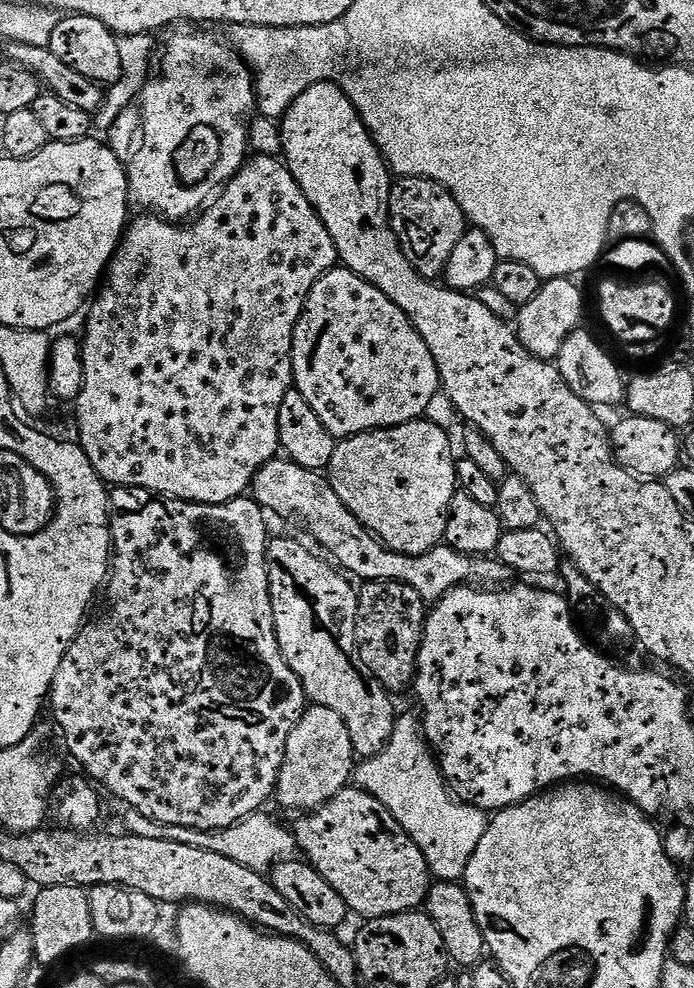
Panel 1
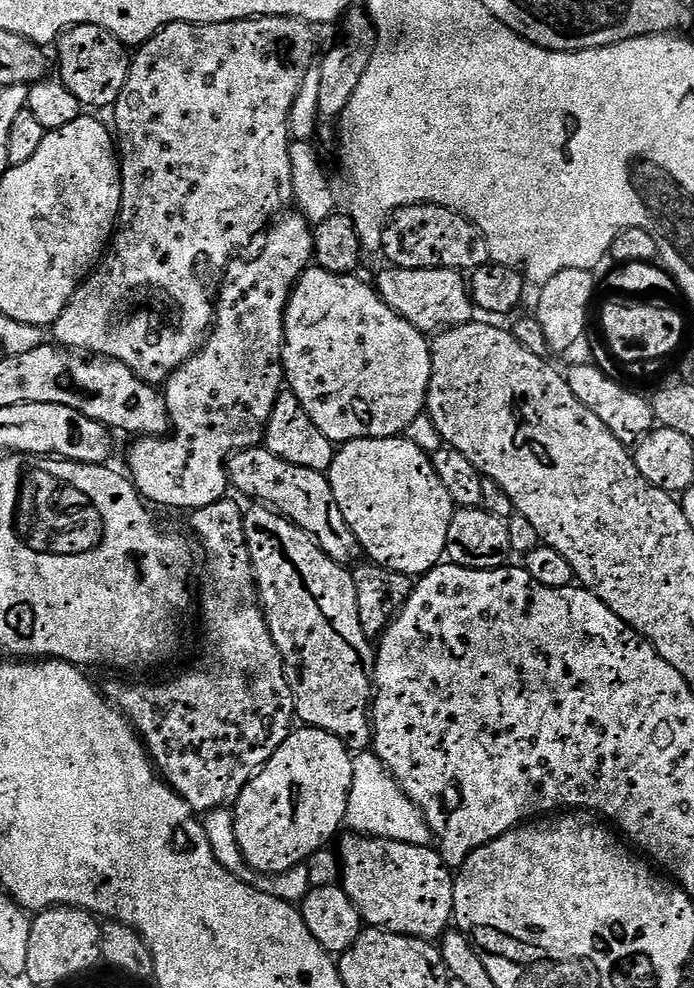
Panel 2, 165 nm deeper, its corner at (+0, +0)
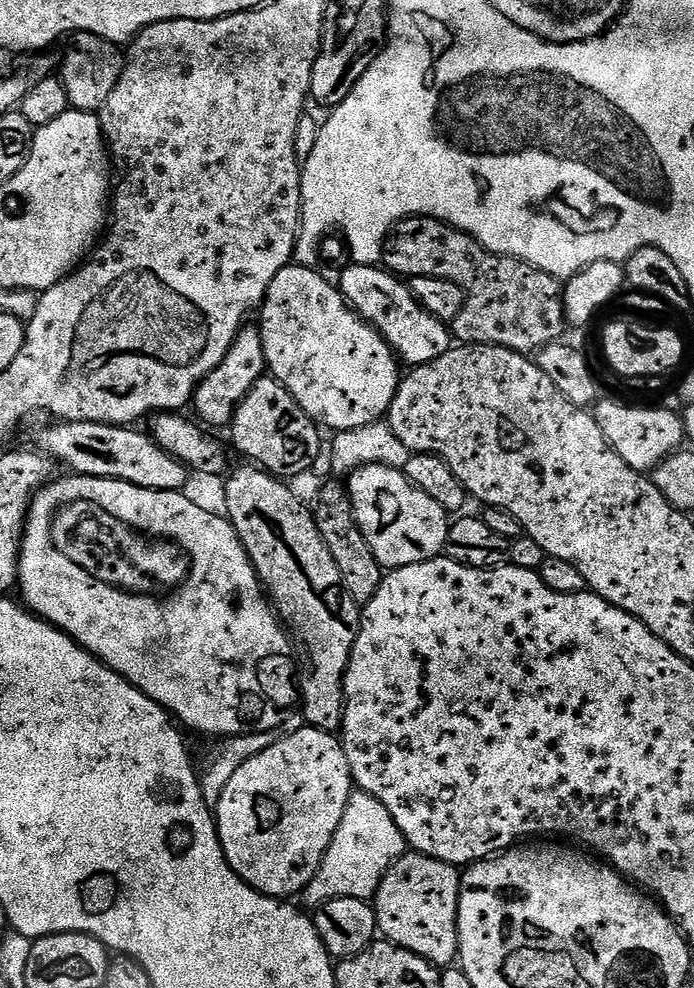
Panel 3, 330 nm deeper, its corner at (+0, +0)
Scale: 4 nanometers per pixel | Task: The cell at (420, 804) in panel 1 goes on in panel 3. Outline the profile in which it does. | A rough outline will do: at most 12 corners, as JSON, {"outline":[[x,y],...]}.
{"outline":[[353,791],[320,869],[312,910],[371,901],[404,855],[390,810]]}

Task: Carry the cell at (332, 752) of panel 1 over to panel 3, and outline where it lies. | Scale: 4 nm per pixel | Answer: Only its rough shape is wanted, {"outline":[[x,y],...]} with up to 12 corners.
{"outline":[[307,726],[238,766],[214,807],[228,864],[303,893],[354,781]]}

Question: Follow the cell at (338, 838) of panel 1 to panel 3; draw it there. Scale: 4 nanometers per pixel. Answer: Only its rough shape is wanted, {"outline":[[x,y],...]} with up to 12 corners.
{"outline":[[405,851],[374,893],[379,935],[432,964],[460,950],[461,869]]}

